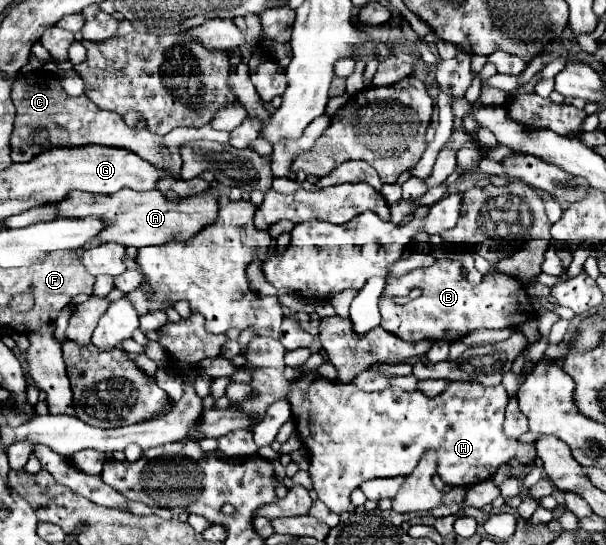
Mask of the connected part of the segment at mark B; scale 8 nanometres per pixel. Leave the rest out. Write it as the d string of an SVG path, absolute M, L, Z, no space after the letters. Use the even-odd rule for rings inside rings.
M435 262L429 268L415 268L403 276L387 276L383 294L379 298L379 310L381 310L381 328L407 340L407 342L429 340L429 342L449 342L449 344L467 336L471 330L517 328L533 316L533 308L531 308L531 302L525 294L525 288L515 278L511 278L507 274L489 274L481 280L481 284L475 286L475 284L469 284L467 278L461 276L461 266L457 262ZM409 286L421 288L423 294L417 300L411 300L403 306L393 304L393 288L409 288Z

